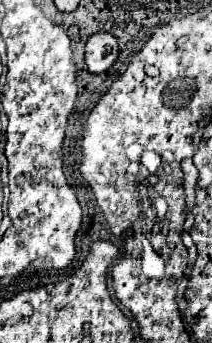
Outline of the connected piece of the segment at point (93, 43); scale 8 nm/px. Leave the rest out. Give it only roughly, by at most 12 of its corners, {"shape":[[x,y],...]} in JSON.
{"shape":[[106,31],[86,41],[90,73],[108,71],[120,55],[118,39]]}

